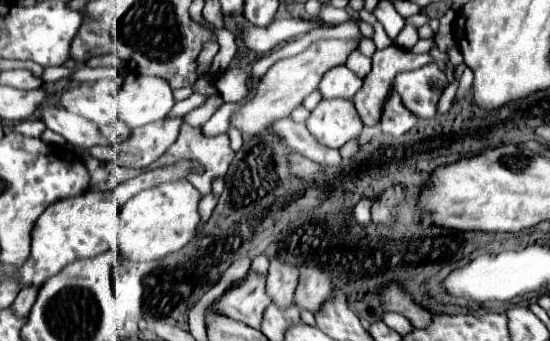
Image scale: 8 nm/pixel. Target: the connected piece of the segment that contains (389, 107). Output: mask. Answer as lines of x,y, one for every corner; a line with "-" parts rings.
396,92
390,94
390,100
386,102
384,114
382,114
382,122
380,122
380,130
384,134
390,136
402,136
404,132
408,132
414,124
418,122
418,116
412,114
400,100
400,96

